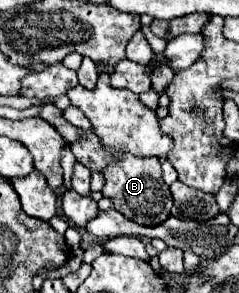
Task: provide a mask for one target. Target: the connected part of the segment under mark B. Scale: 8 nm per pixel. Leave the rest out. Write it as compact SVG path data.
M124 154L118 162L108 164L104 170L104 188L102 196L110 198L114 210L128 216L132 222L140 226L158 226L170 216L170 208L174 204L170 188L162 180L162 170L158 158L140 158L132 154Z

